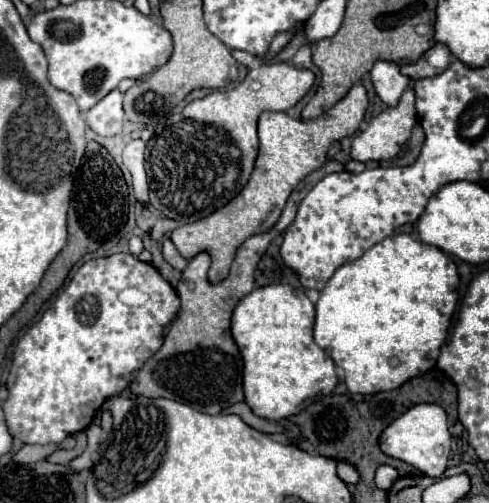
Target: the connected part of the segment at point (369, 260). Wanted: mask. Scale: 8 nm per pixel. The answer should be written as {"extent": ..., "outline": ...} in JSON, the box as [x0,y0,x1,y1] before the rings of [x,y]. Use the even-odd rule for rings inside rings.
{"extent":[315,233,459,393],"outline":[[[407,233],[391,235],[359,259],[341,265],[327,281],[315,305],[315,343],[345,371],[351,393],[391,391],[435,367],[439,347],[446,341],[459,301],[457,267],[441,249],[415,241]]]}

